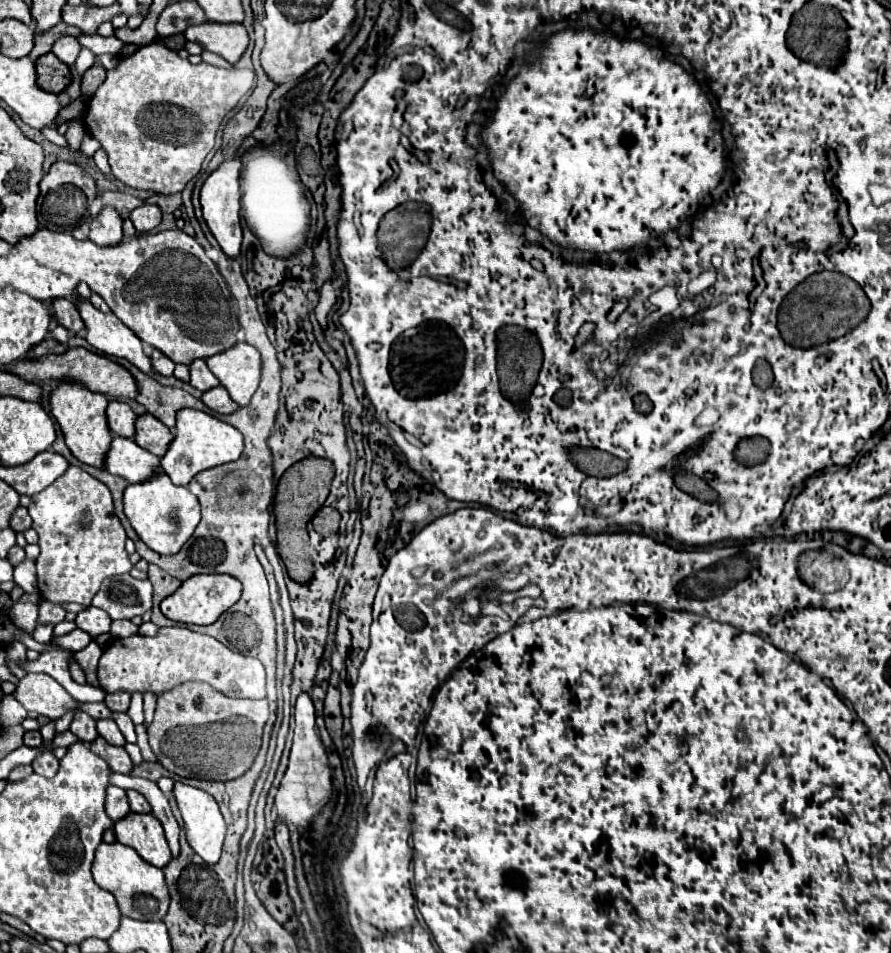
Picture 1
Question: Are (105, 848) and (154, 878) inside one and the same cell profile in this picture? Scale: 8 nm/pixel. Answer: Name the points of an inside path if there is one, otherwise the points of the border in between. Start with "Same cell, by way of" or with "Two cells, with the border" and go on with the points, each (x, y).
Same cell, by way of (124, 872)

